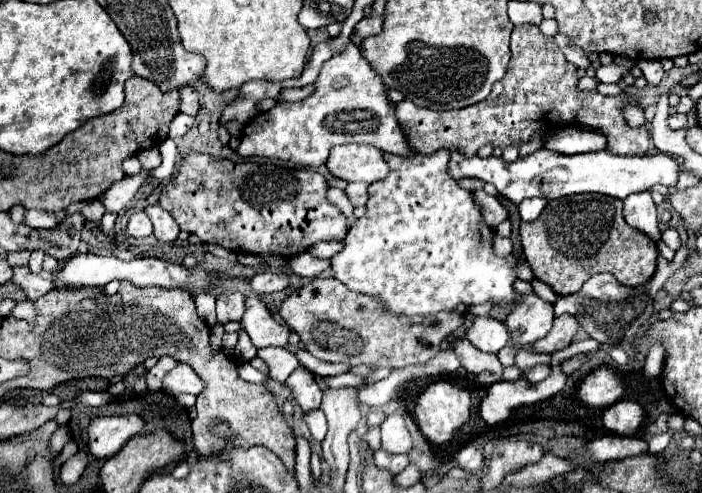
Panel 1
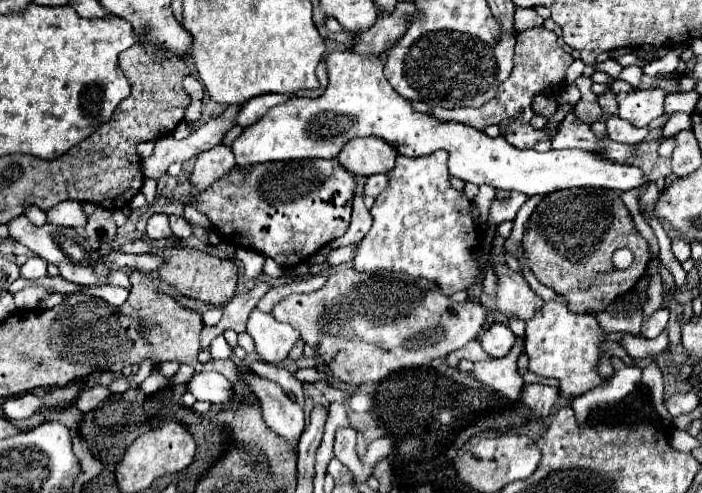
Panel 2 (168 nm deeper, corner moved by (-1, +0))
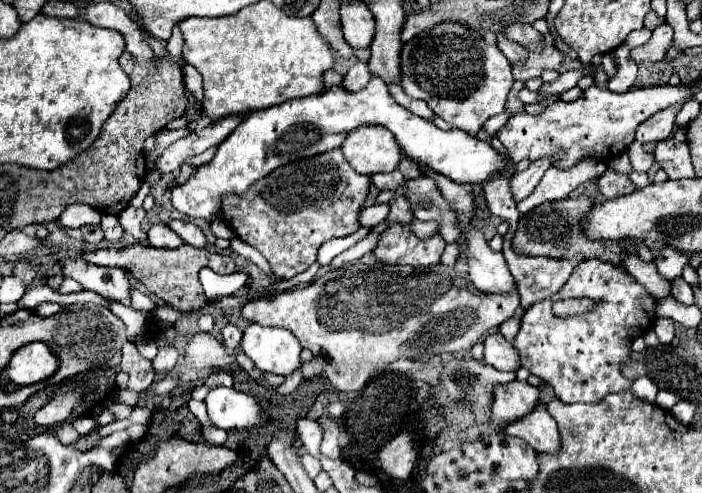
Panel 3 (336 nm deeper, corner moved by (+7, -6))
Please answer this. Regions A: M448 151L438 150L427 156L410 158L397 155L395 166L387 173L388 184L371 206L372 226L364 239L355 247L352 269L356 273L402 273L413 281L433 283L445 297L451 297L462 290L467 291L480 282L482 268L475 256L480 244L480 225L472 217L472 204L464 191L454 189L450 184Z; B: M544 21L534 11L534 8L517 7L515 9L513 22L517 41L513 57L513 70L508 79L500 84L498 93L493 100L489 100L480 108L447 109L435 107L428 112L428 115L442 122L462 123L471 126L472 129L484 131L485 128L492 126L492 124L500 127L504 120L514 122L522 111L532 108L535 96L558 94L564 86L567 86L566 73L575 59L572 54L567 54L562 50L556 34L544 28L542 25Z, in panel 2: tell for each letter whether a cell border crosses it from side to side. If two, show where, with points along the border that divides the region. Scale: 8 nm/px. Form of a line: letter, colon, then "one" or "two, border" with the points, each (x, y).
A: one
B: two, border (542, 26), (529, 27), (515, 33)

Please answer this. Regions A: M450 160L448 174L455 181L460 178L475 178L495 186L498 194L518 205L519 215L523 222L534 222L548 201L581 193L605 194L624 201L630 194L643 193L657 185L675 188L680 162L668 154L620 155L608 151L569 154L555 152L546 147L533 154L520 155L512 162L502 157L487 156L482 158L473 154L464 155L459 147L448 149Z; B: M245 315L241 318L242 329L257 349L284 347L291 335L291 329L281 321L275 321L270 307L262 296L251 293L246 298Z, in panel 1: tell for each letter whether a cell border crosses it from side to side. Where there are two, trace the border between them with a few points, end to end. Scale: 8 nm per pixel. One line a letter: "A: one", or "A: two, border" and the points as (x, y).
A: two, border (547, 201), (542, 197), (536, 196), (524, 198), (517, 204)
B: one

